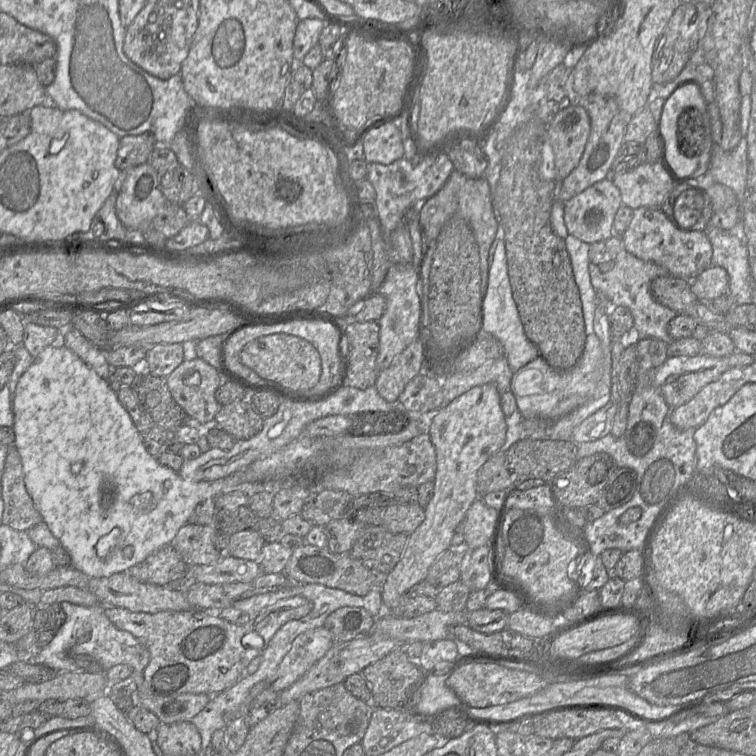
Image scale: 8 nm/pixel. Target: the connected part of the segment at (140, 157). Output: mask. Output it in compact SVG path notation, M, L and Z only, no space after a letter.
M151 132L121 137L115 166L122 171L146 163L155 146L156 140Z

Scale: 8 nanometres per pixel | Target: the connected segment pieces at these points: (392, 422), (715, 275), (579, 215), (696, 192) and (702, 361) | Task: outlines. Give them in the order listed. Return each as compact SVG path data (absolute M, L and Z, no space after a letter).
M401 406L389 411L363 411L351 416L349 433L353 435L395 433L410 421L410 414Z
M709 266L693 280L689 286L698 301L711 302L728 290L729 277L725 269Z
M610 177L595 183L564 202L564 222L568 233L588 244L609 239L611 236L616 235L613 230L613 222L621 205L620 191Z
M694 179L675 182L660 209L683 231L703 231L712 216L707 192Z
M736 351L728 356L697 355L694 357L668 357L664 364L650 371L650 385L659 389L670 408L676 408L689 402L703 387L720 378L720 376L735 367L745 367L754 362L754 358L746 353Z

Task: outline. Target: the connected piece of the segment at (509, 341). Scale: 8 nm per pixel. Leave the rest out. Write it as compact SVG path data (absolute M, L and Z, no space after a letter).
M504 235L496 247L493 261L488 271L487 290L482 303L482 334L497 339L504 349L511 370L517 372L540 356L538 348L527 338L514 301L509 280Z

